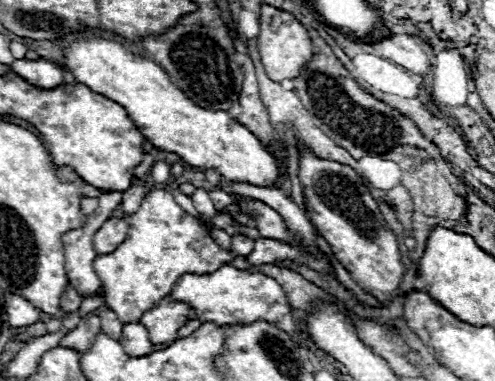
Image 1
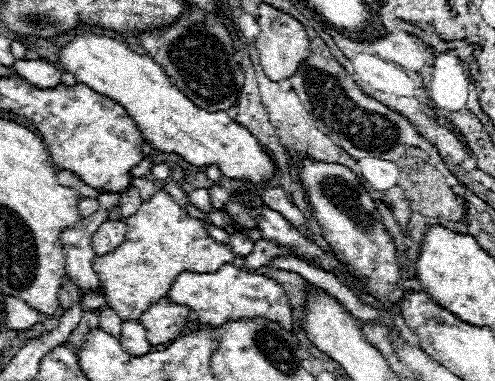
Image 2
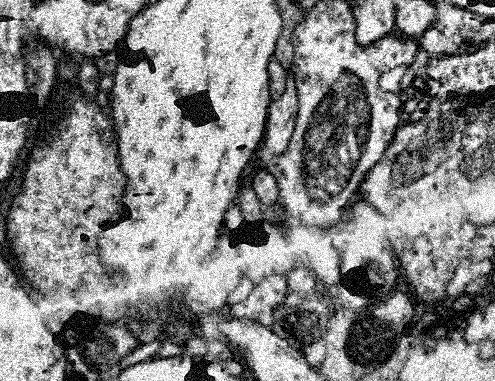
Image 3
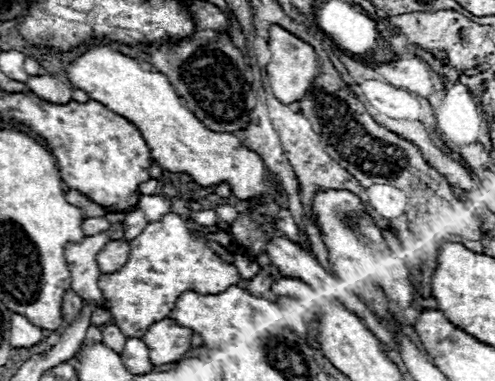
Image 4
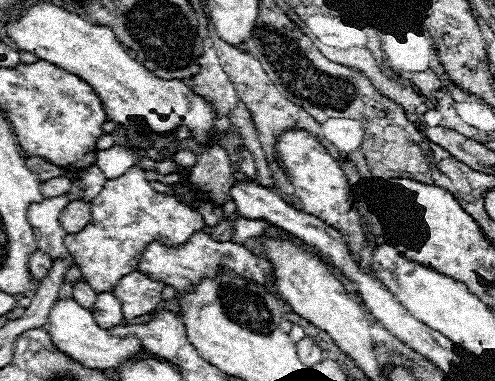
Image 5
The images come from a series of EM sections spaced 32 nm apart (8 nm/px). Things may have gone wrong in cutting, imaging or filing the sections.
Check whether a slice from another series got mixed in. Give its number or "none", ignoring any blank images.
3

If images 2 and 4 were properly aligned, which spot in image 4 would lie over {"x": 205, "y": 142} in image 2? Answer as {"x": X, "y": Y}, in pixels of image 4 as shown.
{"x": 215, "y": 163}

